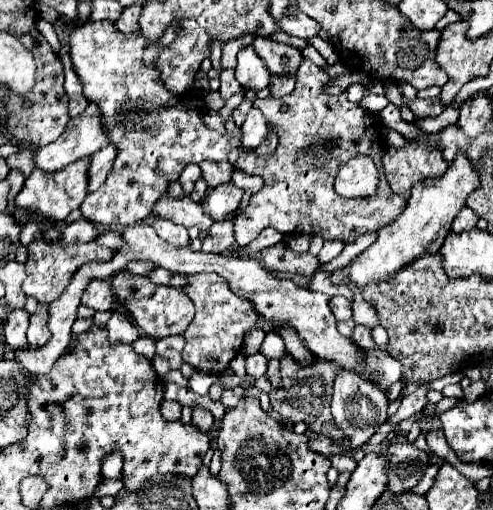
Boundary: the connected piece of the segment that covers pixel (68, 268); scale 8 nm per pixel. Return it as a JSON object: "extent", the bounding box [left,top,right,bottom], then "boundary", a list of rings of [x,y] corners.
{"extent":[21,235,113,305],"boundary":[[[35,235],[33,243],[27,249],[29,249],[29,257],[27,257],[27,263],[25,263],[27,277],[25,277],[23,285],[21,285],[21,289],[25,291],[25,295],[35,297],[39,303],[45,303],[45,305],[53,303],[61,295],[77,269],[83,263],[113,259],[113,249],[103,247],[97,241],[89,241],[89,243],[79,243],[79,245],[73,245],[73,247],[65,247],[65,245],[61,245],[61,241],[47,243],[43,239],[43,235]]]}

